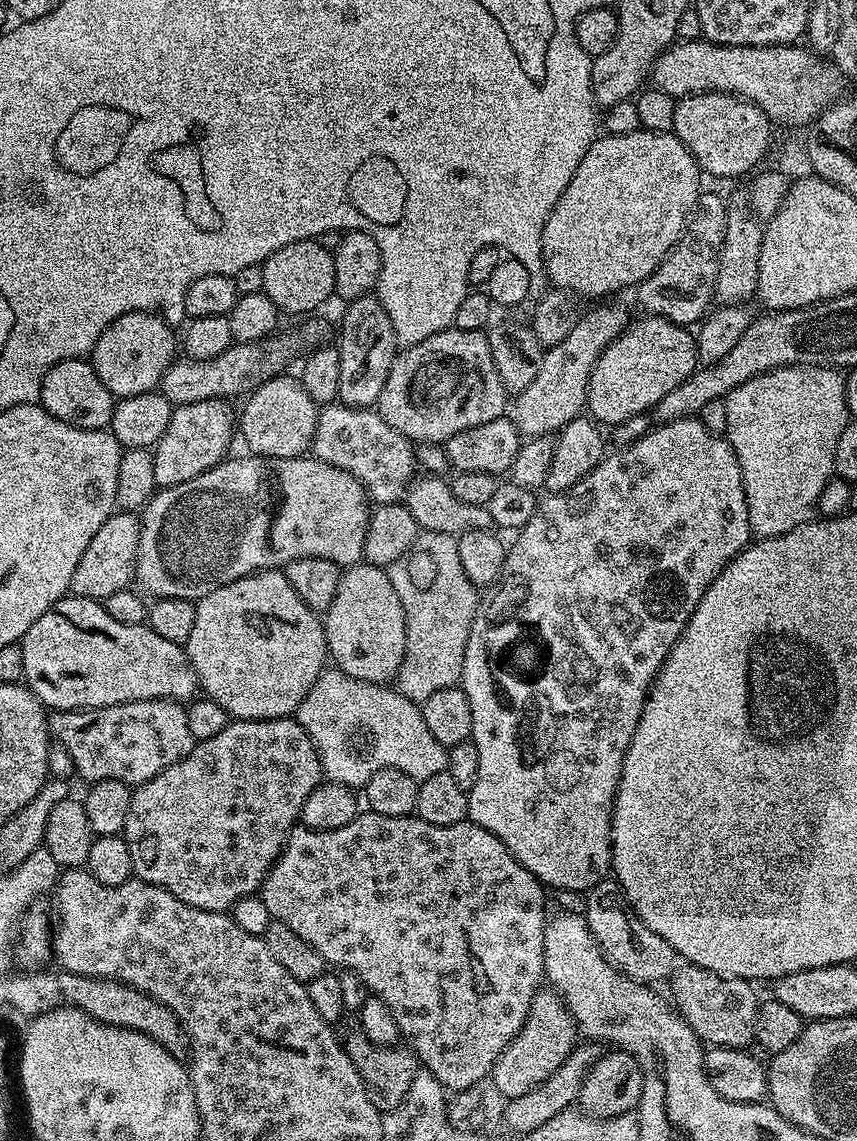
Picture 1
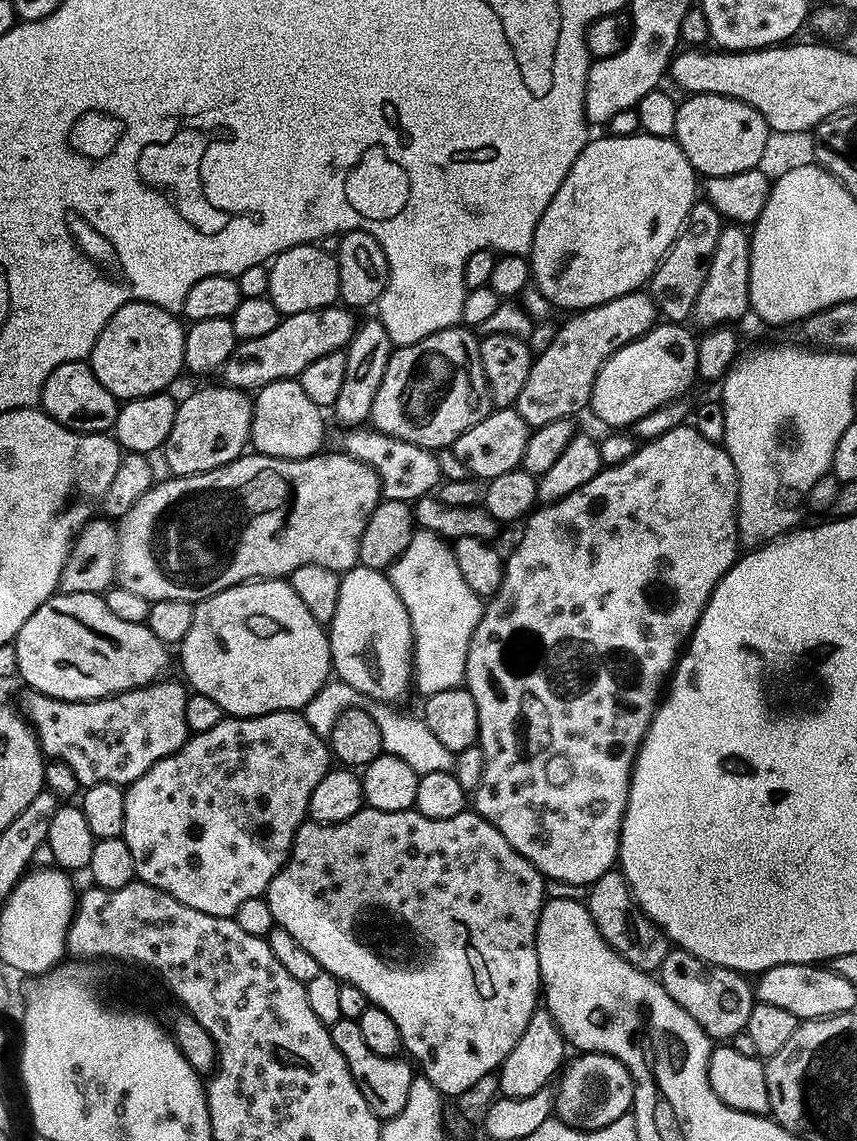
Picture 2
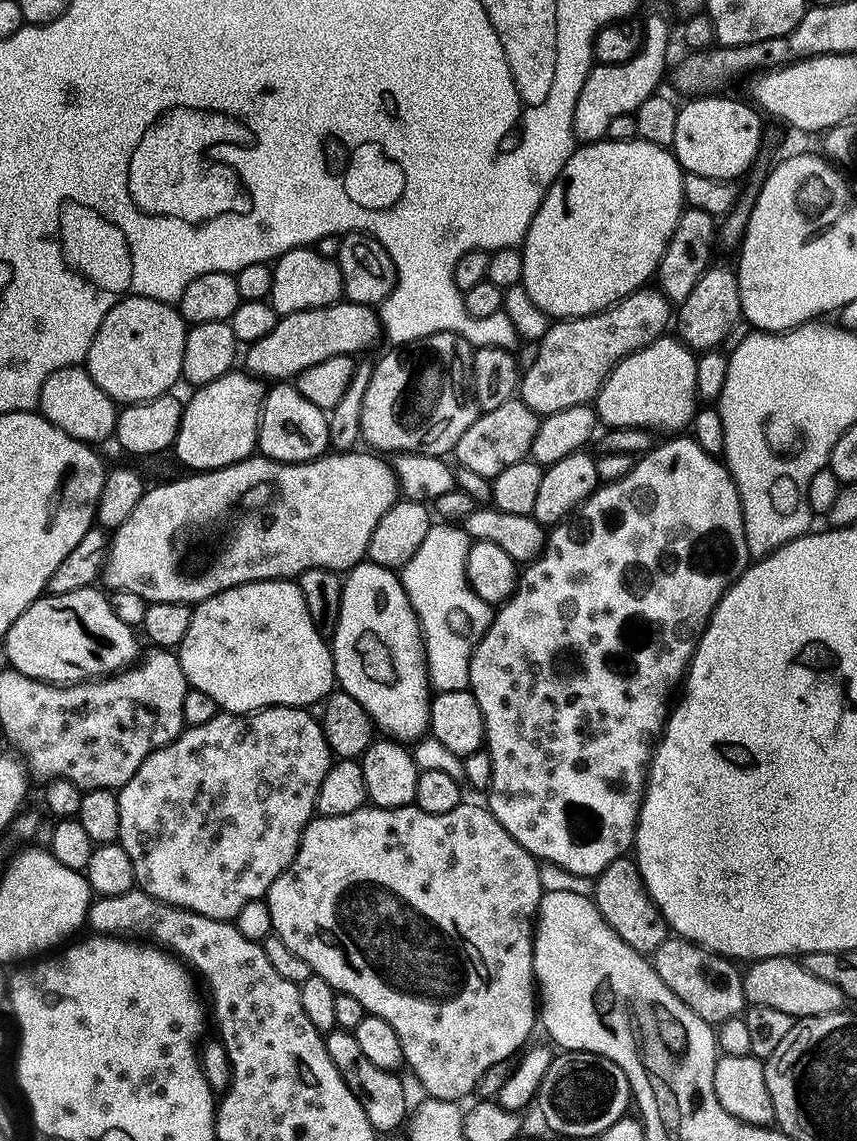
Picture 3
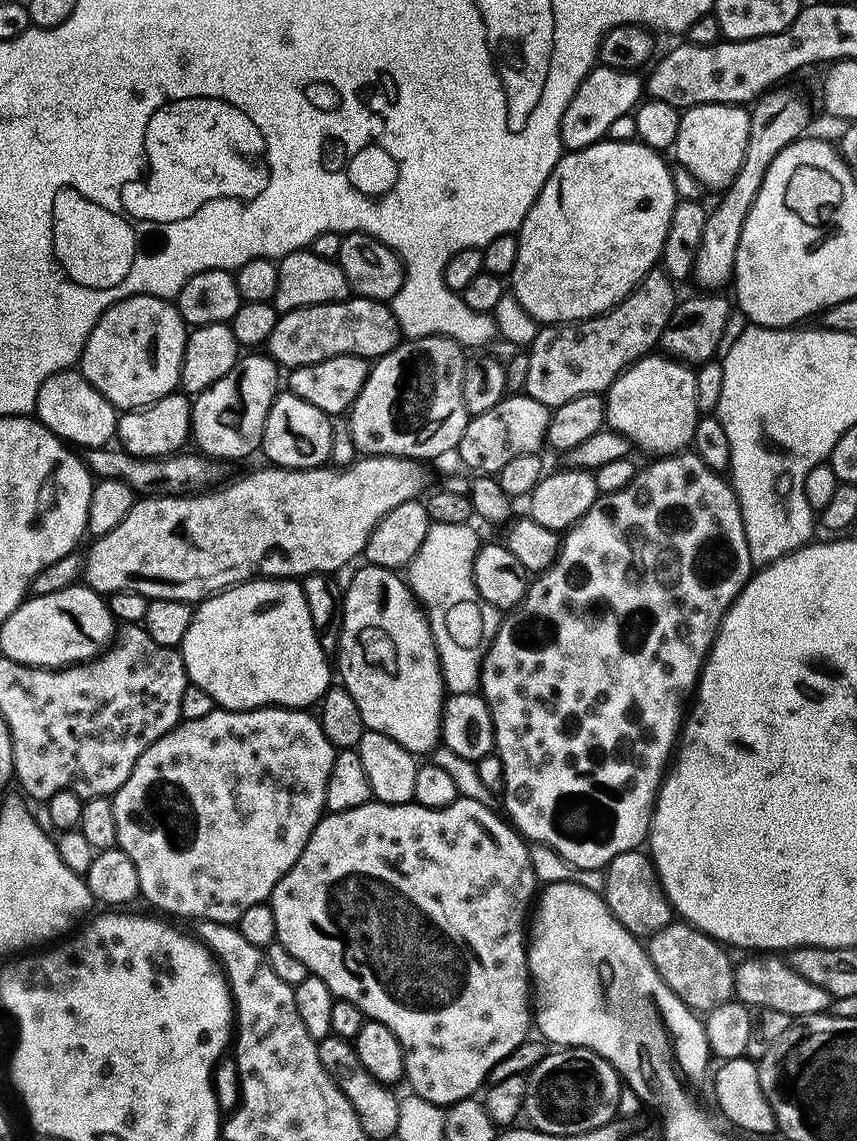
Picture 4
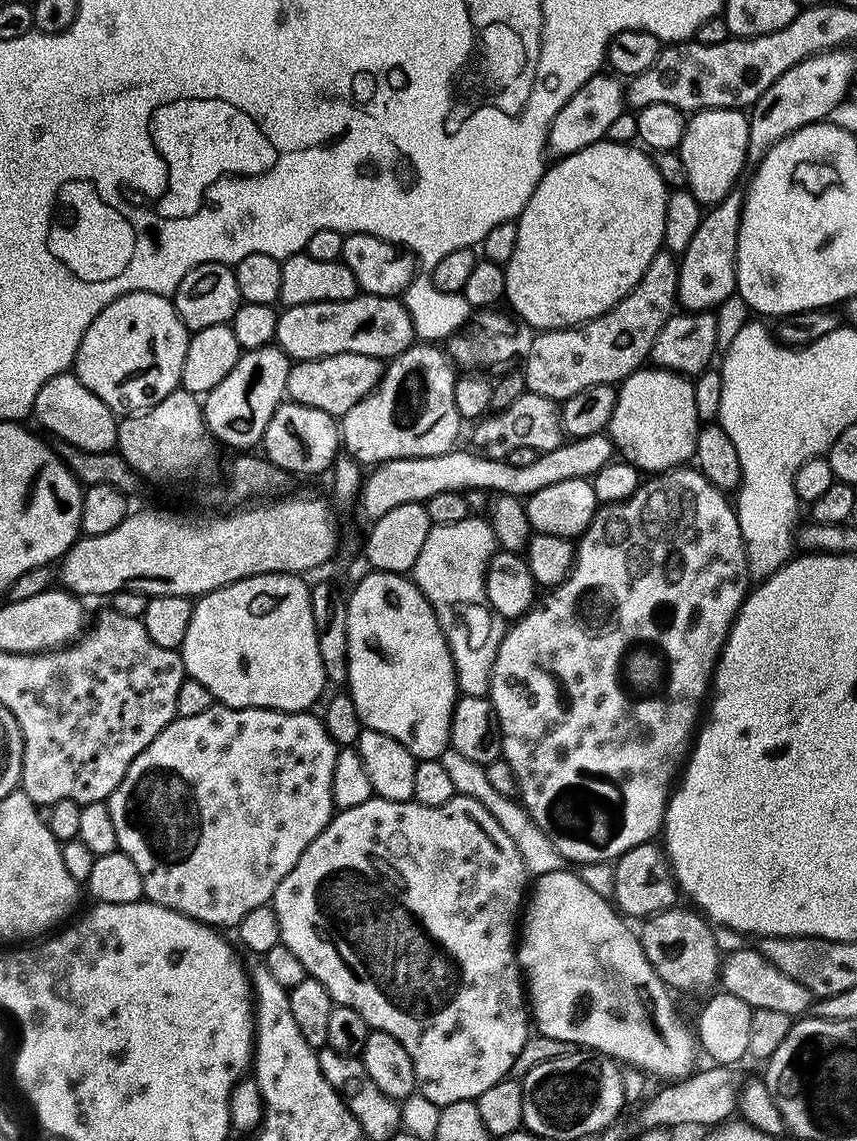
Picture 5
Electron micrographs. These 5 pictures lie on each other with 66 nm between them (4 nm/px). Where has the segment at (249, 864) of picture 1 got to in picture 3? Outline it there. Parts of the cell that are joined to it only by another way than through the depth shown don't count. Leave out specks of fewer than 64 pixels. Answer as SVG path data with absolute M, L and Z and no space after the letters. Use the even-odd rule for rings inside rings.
M307 707L303 708L261 708L258 712L233 714L223 710L217 711L210 722L202 722L202 726L185 727L180 737L171 740L166 746L154 750L138 766L134 778L126 782L118 792L118 814L120 815L120 838L118 843L130 854L130 862L134 866L136 884L139 891L172 904L175 908L184 908L188 912L197 912L206 918L235 921L238 910L246 906L246 902L265 899L270 886L294 862L304 827L313 819L316 812L318 786L322 786L322 778L334 763L334 755L328 748L323 734L321 721L311 716Z

